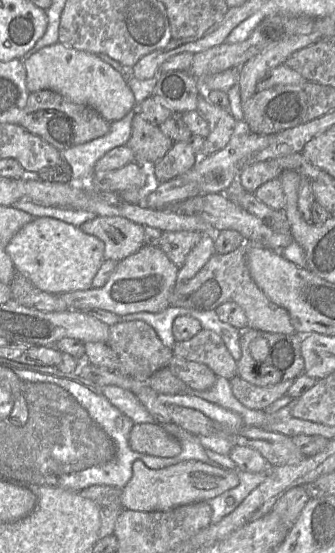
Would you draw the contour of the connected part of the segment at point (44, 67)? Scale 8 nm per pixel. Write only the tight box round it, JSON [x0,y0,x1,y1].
[23,42,136,123]

